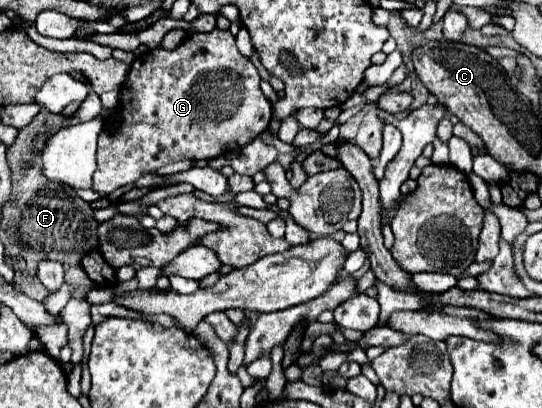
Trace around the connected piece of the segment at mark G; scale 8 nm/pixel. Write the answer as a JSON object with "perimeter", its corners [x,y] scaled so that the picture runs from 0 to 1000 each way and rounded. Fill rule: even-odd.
{"perimeter":[[[421,74],[358,78],[332,103],[325,123],[284,118],[258,132],[240,162],[232,206],[221,221],[221,309],[214,324],[185,324],[181,412],[170,431],[170,466],[188,485],[210,466],[251,446],[258,431],[332,392],[391,392],[413,373],[443,368],[487,319],[502,294],[502,255],[480,221],[480,181],[454,147]]]}

